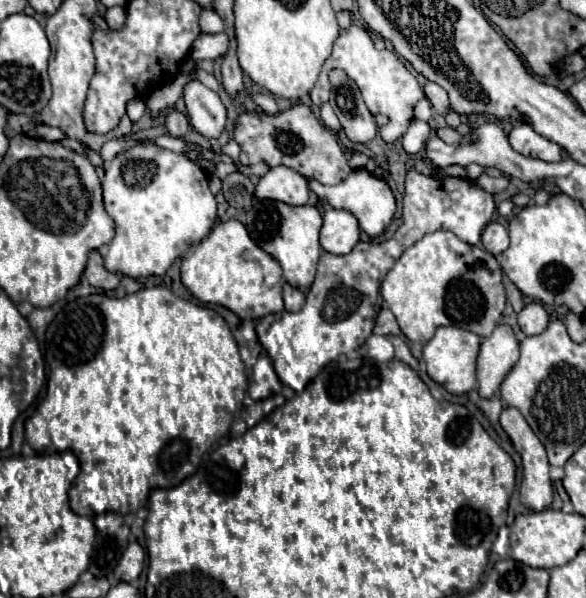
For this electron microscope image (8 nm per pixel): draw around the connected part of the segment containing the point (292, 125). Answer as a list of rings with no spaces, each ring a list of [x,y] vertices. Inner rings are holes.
[[[297,104],[295,108],[289,108],[275,116],[261,112],[245,112],[235,120],[233,134],[235,142],[241,146],[241,164],[283,164],[287,168],[297,170],[301,176],[307,176],[309,180],[317,180],[321,184],[339,184],[341,180],[345,180],[345,176],[351,174],[351,168],[337,142],[337,136],[313,116],[309,106]]]

